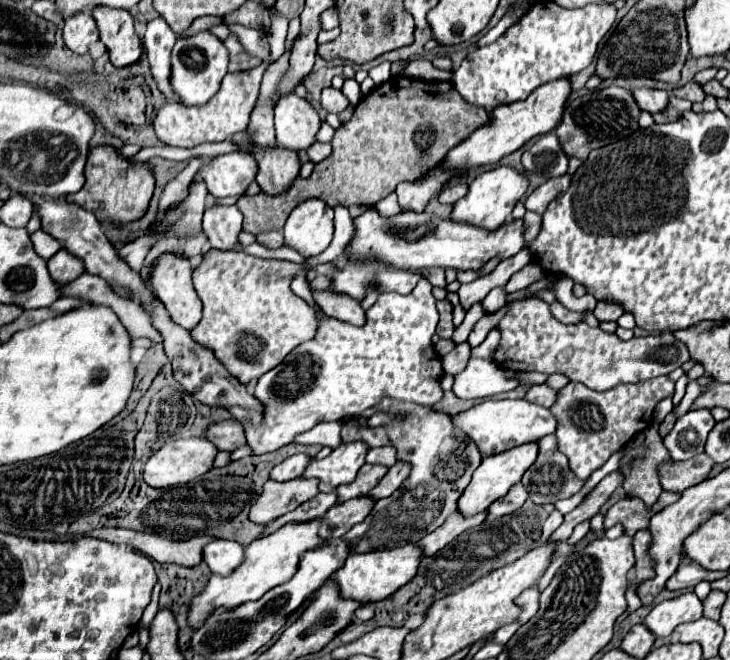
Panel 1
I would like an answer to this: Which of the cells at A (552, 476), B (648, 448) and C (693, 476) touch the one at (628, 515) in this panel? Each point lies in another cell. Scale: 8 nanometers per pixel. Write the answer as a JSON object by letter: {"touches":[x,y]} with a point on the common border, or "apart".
{"A":"apart","B":{"touches":[655,502]},"C":{"touches":[671,492]}}

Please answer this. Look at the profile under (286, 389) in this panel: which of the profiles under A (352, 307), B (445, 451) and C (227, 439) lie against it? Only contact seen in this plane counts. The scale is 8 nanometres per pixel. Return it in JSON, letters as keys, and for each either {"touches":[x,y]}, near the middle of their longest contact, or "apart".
{"A":{"touches":[338,319]},"B":{"touches":[394,399]},"C":{"touches":[244,432]}}

